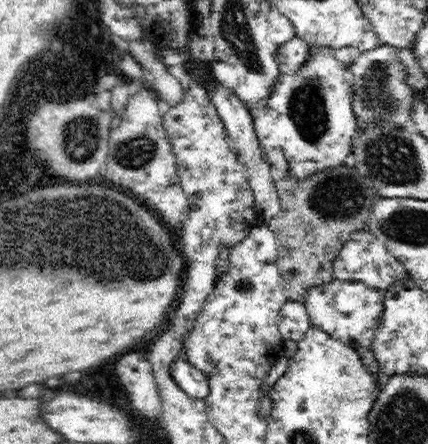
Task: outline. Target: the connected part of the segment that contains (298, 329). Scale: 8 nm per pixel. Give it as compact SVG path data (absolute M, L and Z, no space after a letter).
M289 301L282 306L278 328L283 340L301 341L310 327L311 320L308 318L304 303Z

